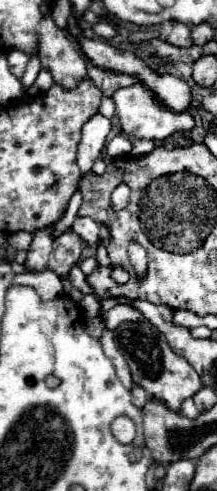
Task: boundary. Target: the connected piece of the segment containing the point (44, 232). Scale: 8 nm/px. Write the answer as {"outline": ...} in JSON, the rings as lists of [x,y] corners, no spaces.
{"outline":[[[51,227],[41,229],[35,233],[33,243],[29,247],[27,253],[27,261],[25,261],[25,269],[31,273],[39,273],[47,269],[47,261],[49,261],[49,253],[53,251],[53,237],[51,237]]]}

